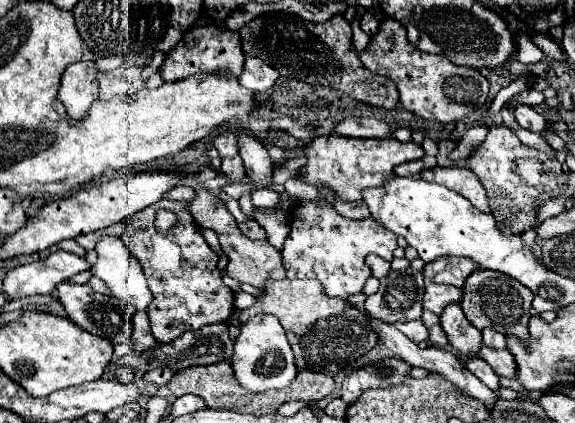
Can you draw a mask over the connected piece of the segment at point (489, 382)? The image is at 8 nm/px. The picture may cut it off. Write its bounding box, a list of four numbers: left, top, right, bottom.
[465,357,499,393]

